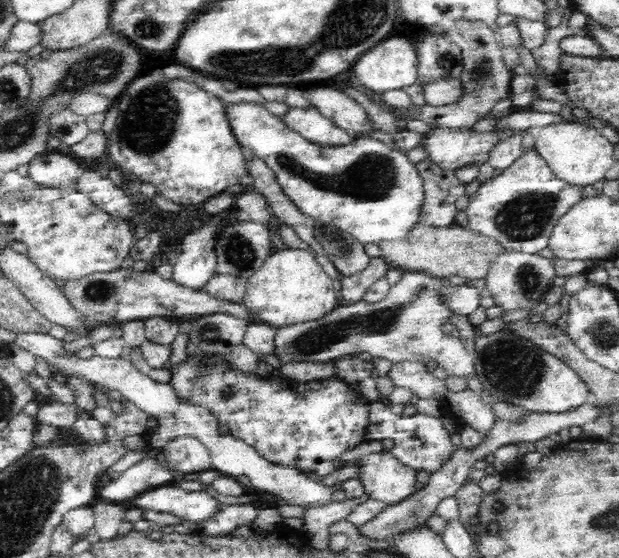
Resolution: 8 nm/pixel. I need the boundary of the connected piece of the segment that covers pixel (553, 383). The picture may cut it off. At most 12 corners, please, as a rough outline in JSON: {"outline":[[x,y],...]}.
{"outline":[[479,333],[476,376],[499,401],[557,414],[592,400],[561,359]]}

